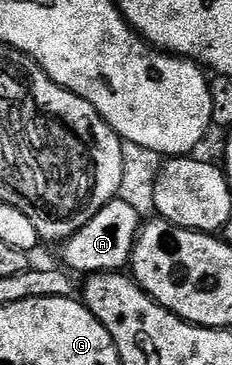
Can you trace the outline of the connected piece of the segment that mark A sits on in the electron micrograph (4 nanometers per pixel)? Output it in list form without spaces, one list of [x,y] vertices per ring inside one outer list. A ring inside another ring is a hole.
[[[113,199],[100,208],[98,215],[90,219],[79,231],[70,235],[59,246],[63,268],[73,274],[114,273],[129,268],[136,239],[140,236],[142,216],[128,201]]]

